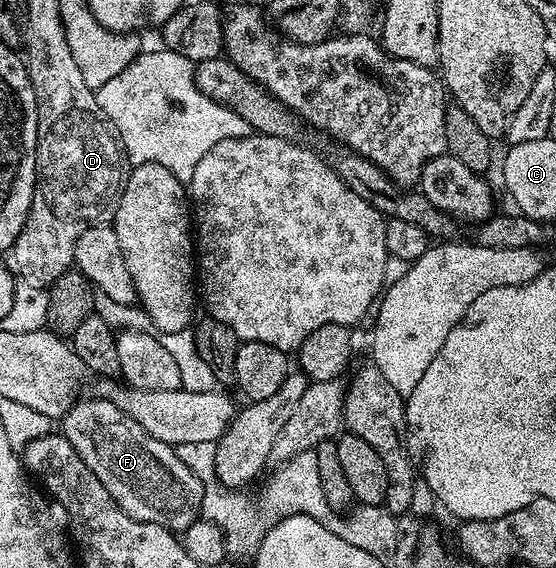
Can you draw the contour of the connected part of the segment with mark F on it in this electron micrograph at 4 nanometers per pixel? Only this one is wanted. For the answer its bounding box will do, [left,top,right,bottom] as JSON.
[62,397,204,533]

